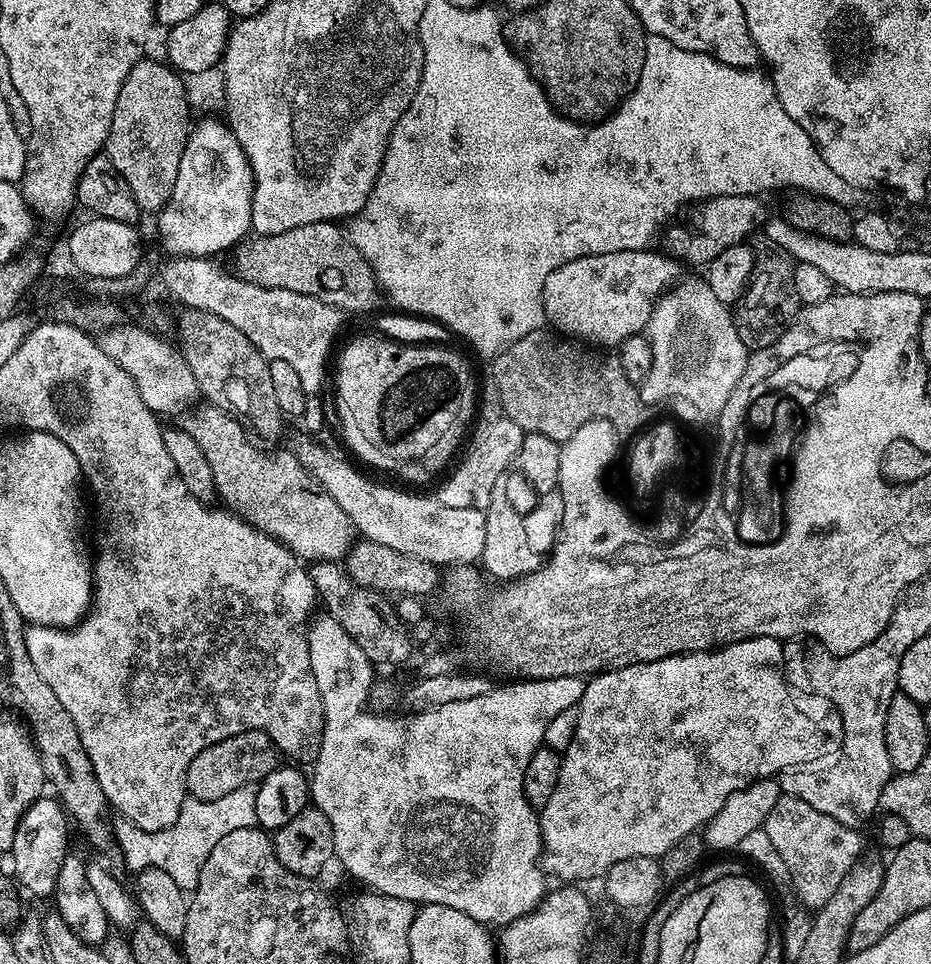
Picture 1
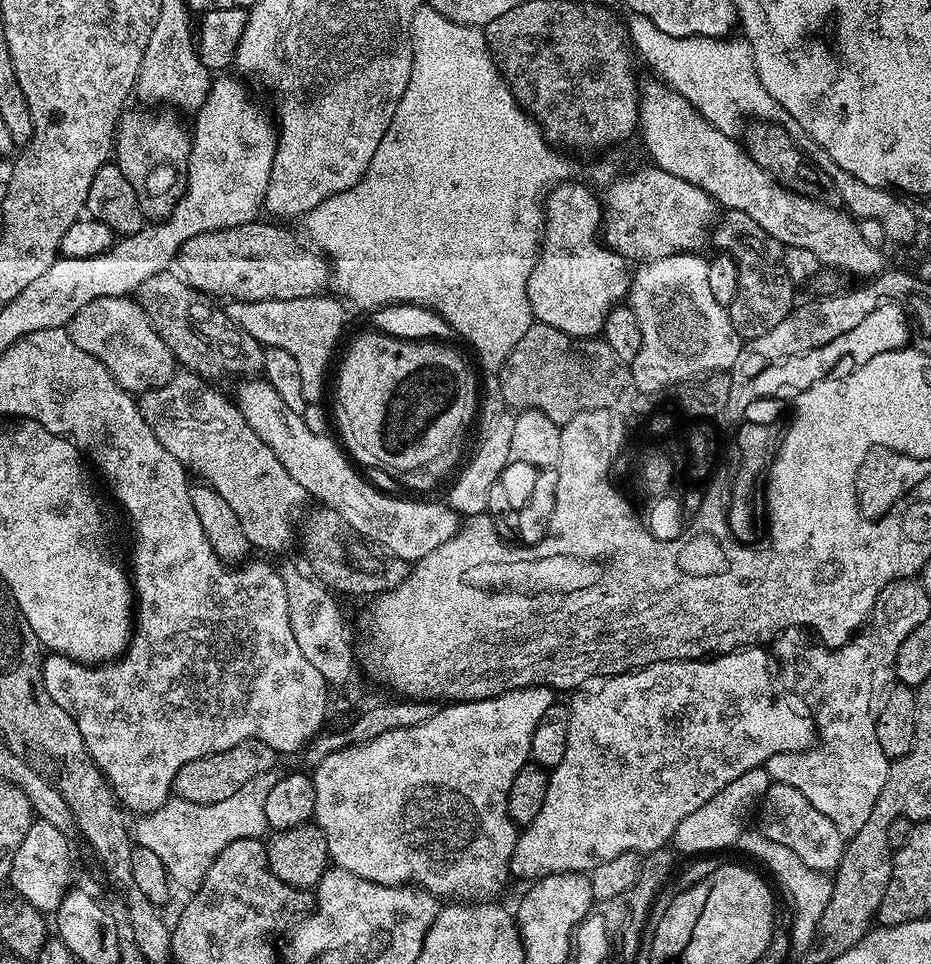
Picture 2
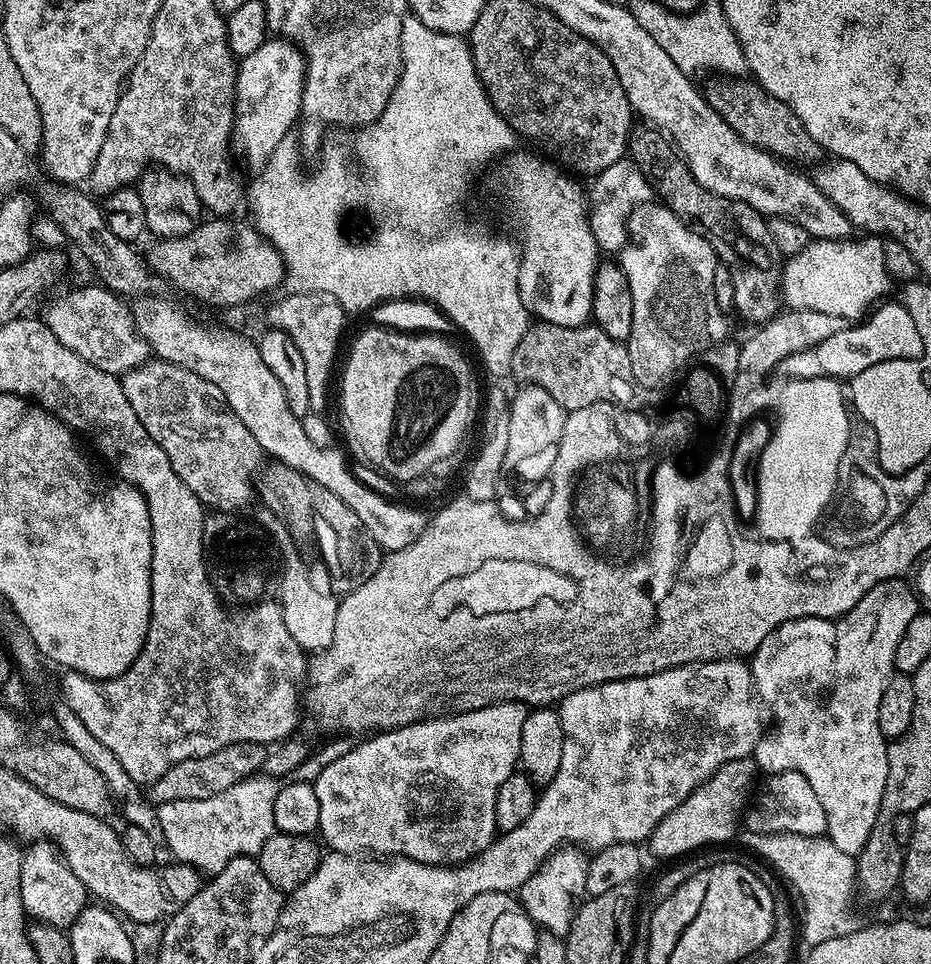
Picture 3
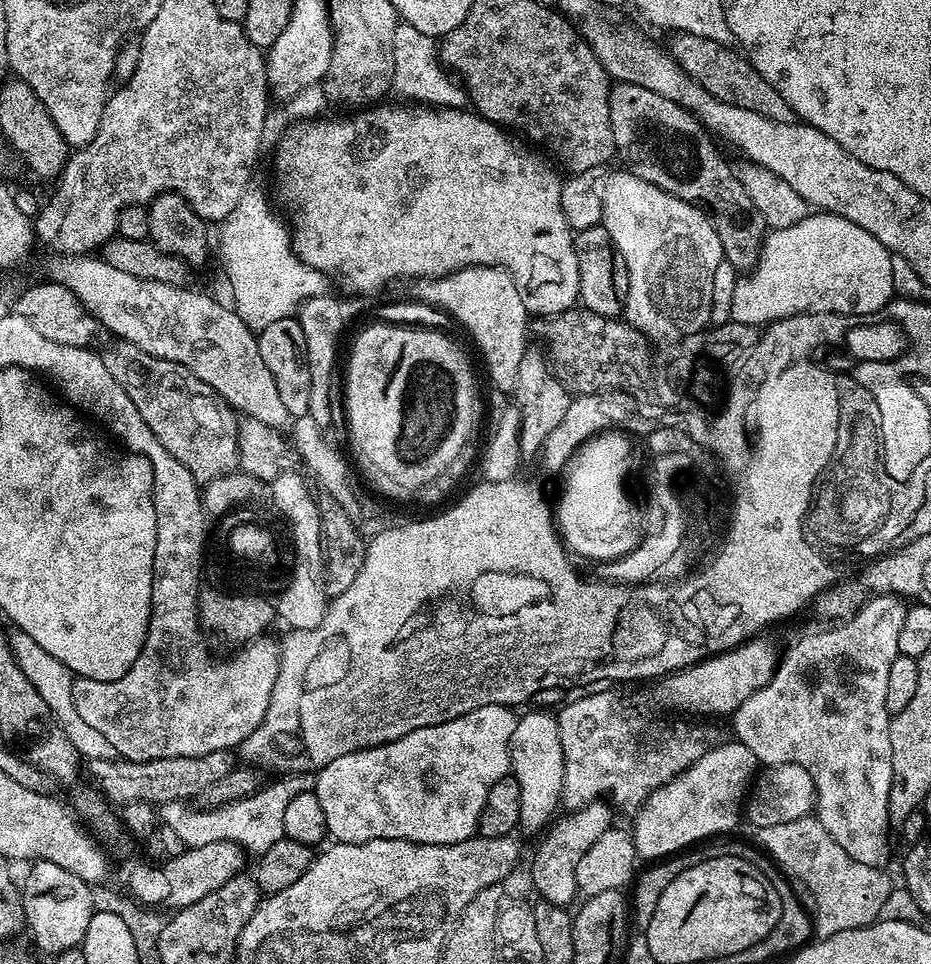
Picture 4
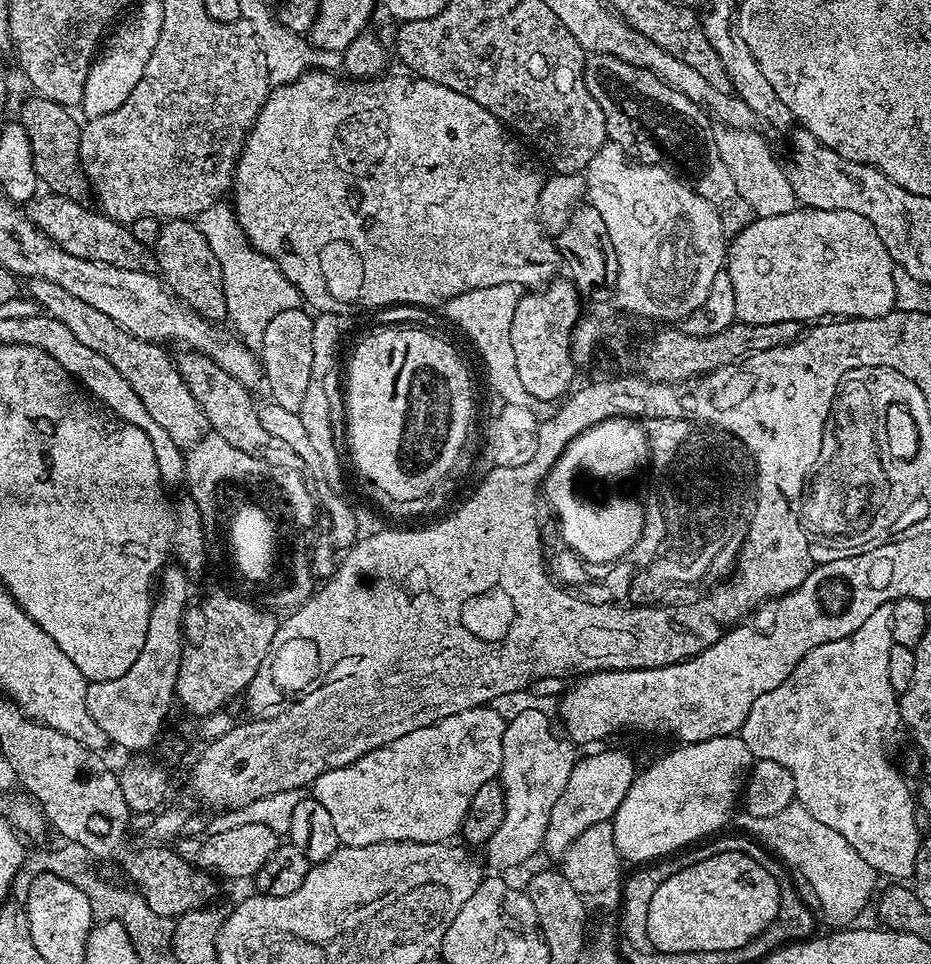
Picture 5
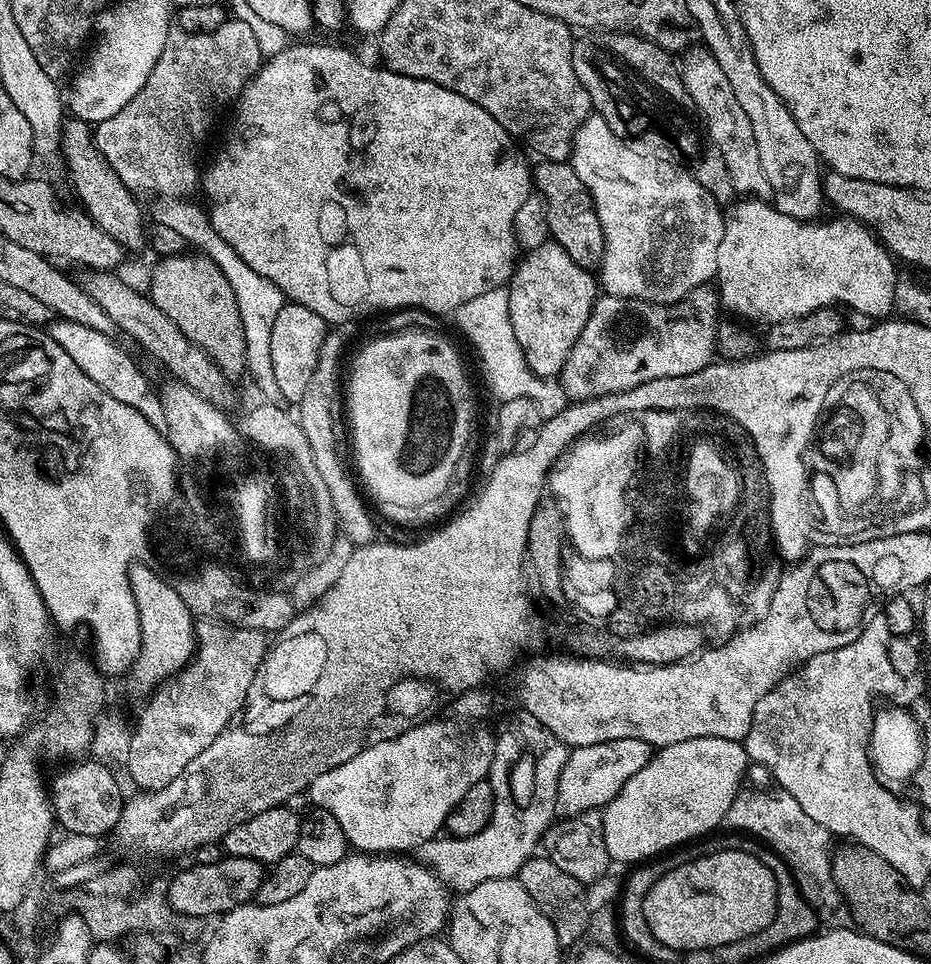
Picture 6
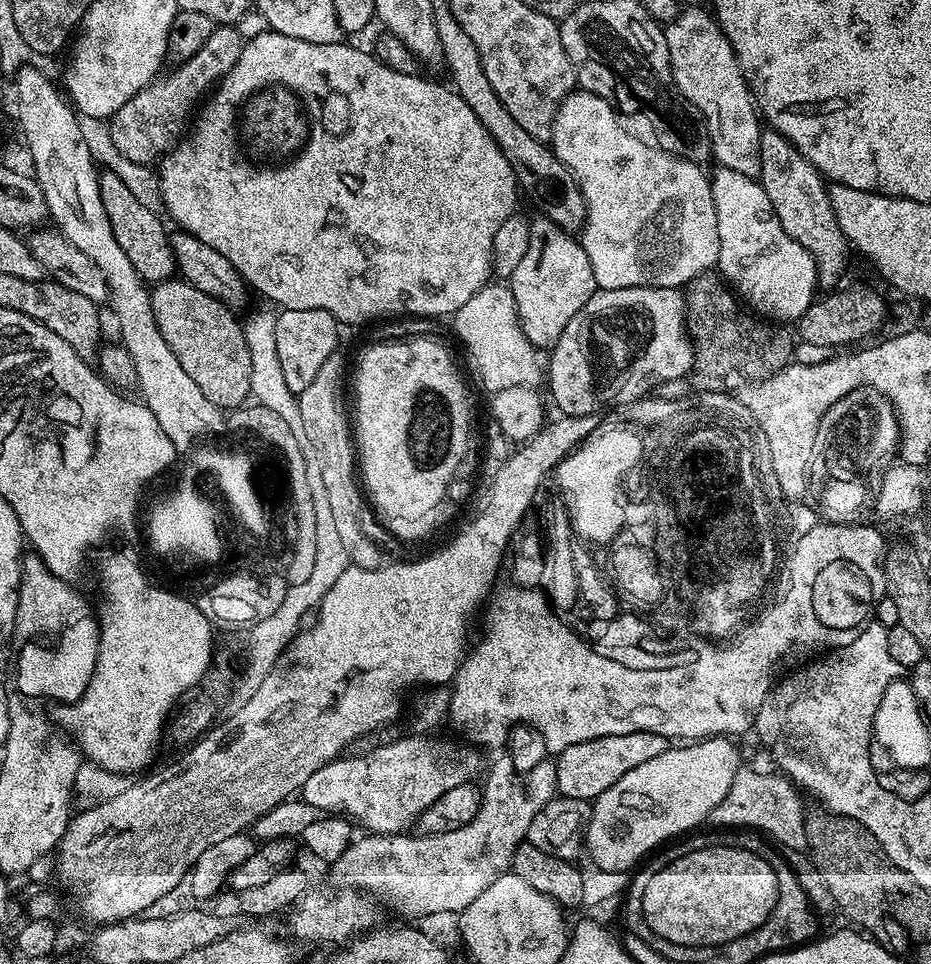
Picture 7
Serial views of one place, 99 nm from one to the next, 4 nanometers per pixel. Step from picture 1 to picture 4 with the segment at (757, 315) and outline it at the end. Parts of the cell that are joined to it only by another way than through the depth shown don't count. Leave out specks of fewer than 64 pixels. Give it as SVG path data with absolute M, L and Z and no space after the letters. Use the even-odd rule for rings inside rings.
M613 83L608 101L611 128L618 142L624 140L624 135L636 134L647 126L654 126L664 136L664 145L657 146L654 160L638 168L639 175L671 196L706 209L718 234L718 242L722 242L724 258L735 266L737 273L751 272L766 237L764 218L750 200L739 175L726 164L706 127L692 112L670 102L670 98L662 98L662 94L654 94L654 90L646 90L646 86Z

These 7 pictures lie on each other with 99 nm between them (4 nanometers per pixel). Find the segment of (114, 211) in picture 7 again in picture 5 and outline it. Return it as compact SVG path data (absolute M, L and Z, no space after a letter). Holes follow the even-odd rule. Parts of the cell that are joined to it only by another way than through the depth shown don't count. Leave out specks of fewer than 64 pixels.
M32 94L32 97L20 108L18 123L24 127L30 138L30 150L34 154L34 170L36 177L42 181L43 187L49 193L80 200L82 196L80 191L86 188L86 177L80 166L82 124L72 115L69 109L63 108L58 102L50 102L50 98Z

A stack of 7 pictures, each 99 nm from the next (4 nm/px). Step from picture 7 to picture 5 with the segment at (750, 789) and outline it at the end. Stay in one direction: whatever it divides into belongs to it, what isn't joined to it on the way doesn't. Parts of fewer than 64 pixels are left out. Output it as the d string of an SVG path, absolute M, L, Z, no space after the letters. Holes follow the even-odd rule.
M798 802L786 806L786 810L778 810L778 814L770 814L770 818L737 815L734 824L740 827L737 829L759 841L781 864L808 883L809 890L820 903L819 915L822 920L824 915L825 922L832 924L828 926L833 929L840 930L856 922L851 920L859 918L872 891L873 896L877 891L878 874L874 866L870 866L870 862L866 862L866 858L862 858L862 854L858 854L858 850L854 850L854 846L850 846L850 842L846 842L838 830L830 830L830 826L818 822L818 818L814 818L814 814L810 814L810 810Z

